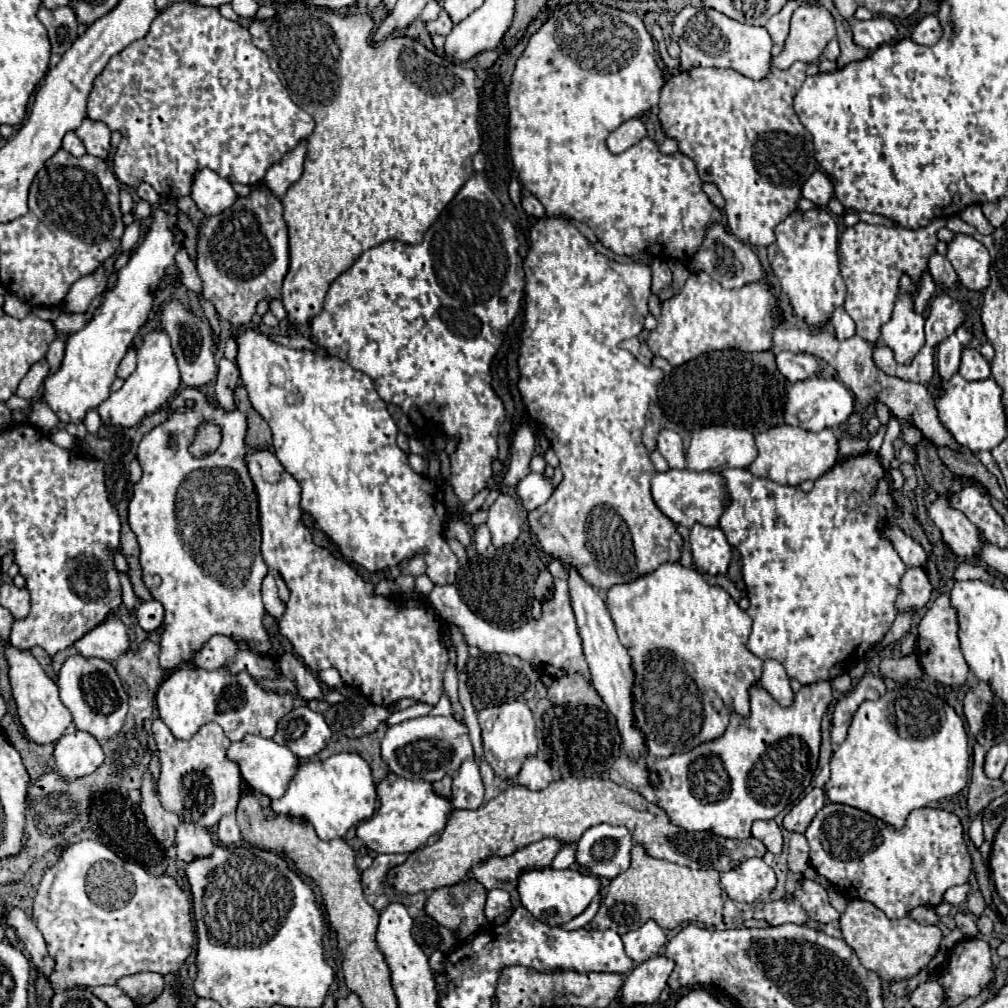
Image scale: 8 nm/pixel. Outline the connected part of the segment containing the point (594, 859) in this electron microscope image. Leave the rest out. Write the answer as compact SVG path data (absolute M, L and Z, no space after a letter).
M597 824L577 842L577 862L599 878L615 878L631 866L631 832L625 826Z

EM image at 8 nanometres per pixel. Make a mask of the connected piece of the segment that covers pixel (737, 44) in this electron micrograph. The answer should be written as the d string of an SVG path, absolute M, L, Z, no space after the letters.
M705 6L683 8L673 20L673 38L681 48L679 70L691 70L695 66L717 66L717 68L733 68L747 78L761 80L767 76L771 68L773 42L769 32L759 26L749 26L731 20L713 8Z

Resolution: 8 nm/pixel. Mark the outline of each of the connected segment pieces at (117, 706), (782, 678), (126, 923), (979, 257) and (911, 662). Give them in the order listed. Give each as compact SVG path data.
M75 654L67 658L57 672L57 688L61 702L69 708L73 716L73 724L79 730L89 732L99 742L113 738L121 728L127 714L127 692L121 686L121 680L115 668L101 658L85 658Z
M765 660L763 676L759 682L781 706L793 704L795 694L789 686L789 676L785 674L785 668L777 660Z
M95 840L71 844L61 854L59 862L45 872L33 904L33 922L47 942L49 956L55 960L55 968L47 980L57 992L71 986L117 984L119 978L137 972L175 974L191 956L195 946L191 902L187 892L183 892L177 884L175 876L149 876L145 868L123 862L115 852Z
M955 234L955 240L947 246L947 258L953 264L955 272L959 274L959 280L961 280L961 284L965 288L969 288L969 290L985 290L989 286L991 258L989 258L987 248L981 242L977 242L975 238L965 236L965 234Z
M915 654L901 656L901 658L883 658L881 660L881 672L885 678L891 680L917 680L923 676L923 668Z

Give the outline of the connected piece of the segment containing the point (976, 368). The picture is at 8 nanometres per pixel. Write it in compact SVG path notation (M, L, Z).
M965 348L961 354L961 368L959 374L965 380L985 380L991 376L989 362L979 354L975 348Z

